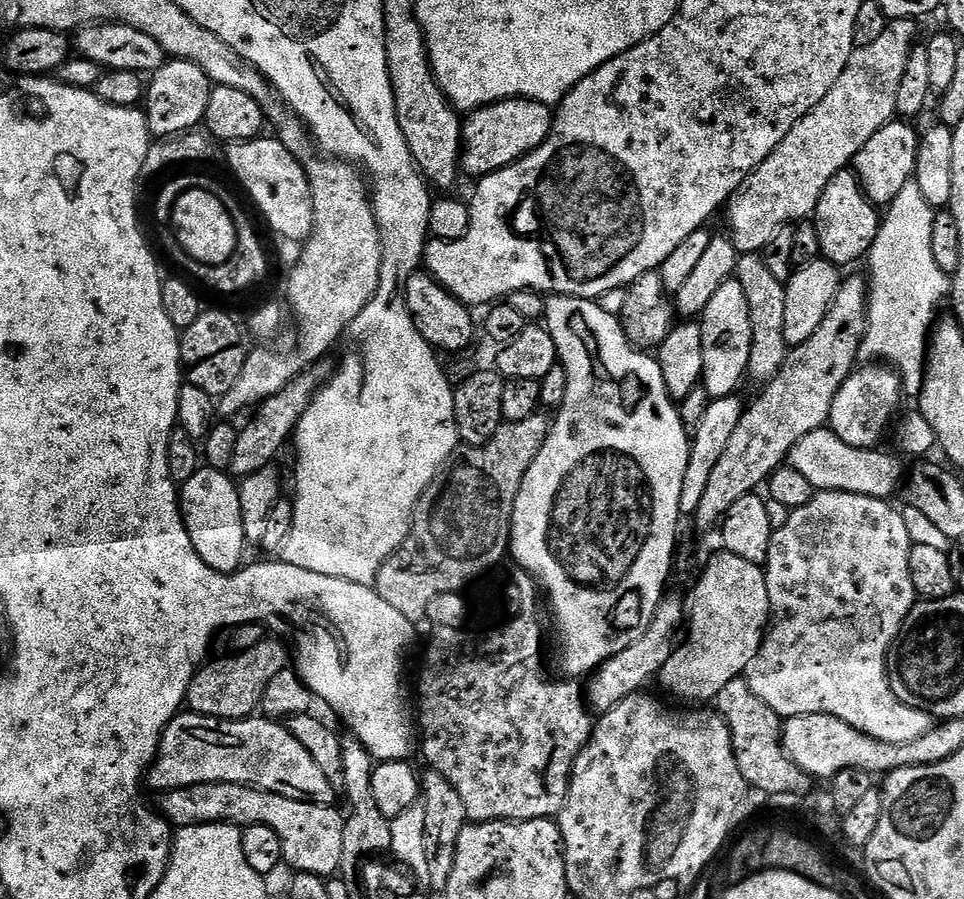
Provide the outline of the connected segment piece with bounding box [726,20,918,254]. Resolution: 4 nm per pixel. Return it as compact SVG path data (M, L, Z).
M893 20L874 46L853 48L846 70L842 70L826 98L794 125L770 158L759 164L740 190L728 199L727 231L737 252L763 253L766 242L780 228L809 219L816 211L822 190L826 190L826 182L845 171L855 161L858 150L878 130L892 123L898 86L914 47L916 26L916 20Z

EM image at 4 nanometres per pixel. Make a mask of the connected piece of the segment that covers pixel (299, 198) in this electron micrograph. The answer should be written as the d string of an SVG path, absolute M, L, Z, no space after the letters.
M257 138L254 140L238 140L229 143L226 148L226 156L228 152L228 168L230 171L236 175L236 180L245 188L246 191L252 195L252 200L254 203L260 207L260 212L262 215L268 219L268 224L277 232L280 236L285 236L288 240L300 240L299 242L307 241L308 237L312 234L312 223L314 222L314 214L312 213L312 199L310 198L310 186L308 185L308 175L304 172L304 165L301 161L294 158L294 154L290 154L290 150L286 150L286 146L282 146L282 142L275 138L269 138L269 140L264 140L265 138Z

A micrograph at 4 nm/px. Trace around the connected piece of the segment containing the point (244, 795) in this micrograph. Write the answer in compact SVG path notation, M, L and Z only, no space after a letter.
M214 782L189 788L175 788L163 793L159 799L159 815L167 820L173 829L203 824L232 824L241 830L255 824L270 826L270 830L274 830L274 834L278 834L282 842L284 864L292 867L293 873L305 872L332 878L340 871L342 834L346 816L343 811L340 813L336 806L286 798L282 794L234 782Z

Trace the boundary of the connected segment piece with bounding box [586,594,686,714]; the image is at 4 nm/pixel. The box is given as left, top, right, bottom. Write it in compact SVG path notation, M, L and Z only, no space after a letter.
M672 594L665 595L660 601L656 616L652 620L650 630L638 642L634 642L622 654L614 654L605 664L600 665L591 673L589 684L586 684L586 699L589 709L593 713L603 714L609 712L618 702L622 702L627 696L637 695L648 683L655 681L660 671L670 662L676 649L680 647L686 636L686 604Z

